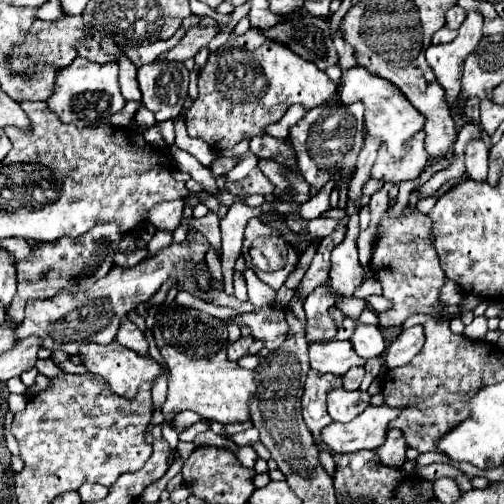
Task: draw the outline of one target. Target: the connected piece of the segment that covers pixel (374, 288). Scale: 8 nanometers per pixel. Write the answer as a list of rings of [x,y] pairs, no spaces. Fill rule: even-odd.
[[[374,277],[364,281],[354,292],[356,298],[367,299],[371,295],[382,295],[382,287]]]

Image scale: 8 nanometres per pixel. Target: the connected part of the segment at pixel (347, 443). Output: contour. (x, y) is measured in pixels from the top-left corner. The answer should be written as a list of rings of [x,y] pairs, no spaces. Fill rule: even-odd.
[[[380,405],[366,407],[350,423],[330,423],[322,429],[322,443],[334,453],[354,453],[360,449],[378,449],[386,437],[388,423],[398,417],[398,409]]]

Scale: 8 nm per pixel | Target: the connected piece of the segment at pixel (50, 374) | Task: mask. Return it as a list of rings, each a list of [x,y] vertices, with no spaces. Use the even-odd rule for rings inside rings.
[[[51,358],[48,359],[38,359],[36,361],[36,367],[39,371],[39,373],[42,372],[42,374],[46,375],[48,378],[53,378],[62,373],[61,368],[54,363],[54,361]],[[41,363],[47,363],[44,365],[44,367],[41,369]]]

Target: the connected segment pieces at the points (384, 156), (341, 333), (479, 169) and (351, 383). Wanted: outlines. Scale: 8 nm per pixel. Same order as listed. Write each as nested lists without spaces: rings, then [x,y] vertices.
[[[416,133],[414,141],[410,141],[410,149],[406,157],[402,159],[394,159],[386,153],[386,149],[380,149],[372,169],[372,177],[378,181],[390,181],[390,183],[418,179],[426,163],[428,163],[428,153],[424,151],[424,133]]]
[[[347,317],[343,322],[342,327],[337,330],[337,333],[333,340],[341,340],[341,341],[350,340],[354,332],[354,329],[355,329],[354,319]]]
[[[482,141],[468,143],[466,173],[474,181],[486,181],[486,177],[488,177],[488,147]]]
[[[354,367],[350,369],[348,373],[342,375],[342,387],[344,389],[358,389],[360,383],[362,383],[362,377],[364,377],[364,367]]]

